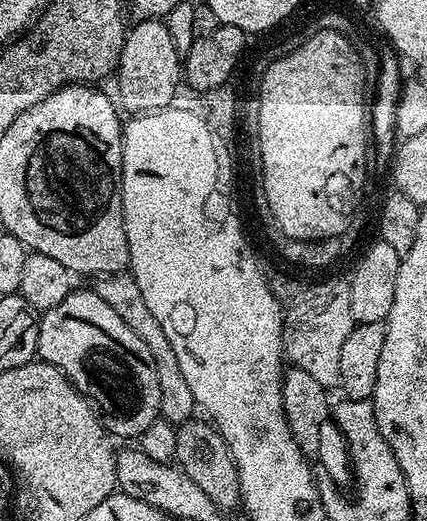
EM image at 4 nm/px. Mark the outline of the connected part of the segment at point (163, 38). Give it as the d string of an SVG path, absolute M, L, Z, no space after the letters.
M142 18L128 27L125 43L115 71L117 94L122 111L130 110L130 115L150 114L174 105L177 85L183 82L183 55L171 40L168 21L159 18Z

